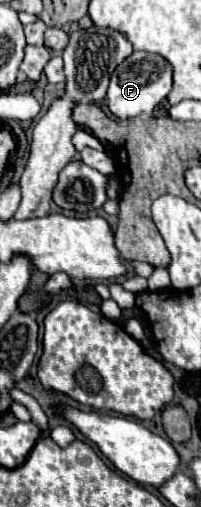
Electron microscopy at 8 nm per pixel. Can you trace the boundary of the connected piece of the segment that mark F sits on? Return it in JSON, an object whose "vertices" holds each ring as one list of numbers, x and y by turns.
{"vertices":[[134,51,112,73,110,87,106,91,106,103,108,109,118,119,130,119,144,113,150,115,160,105,160,101,166,99,170,91,172,91,172,65,162,55,148,53,148,51]]}

